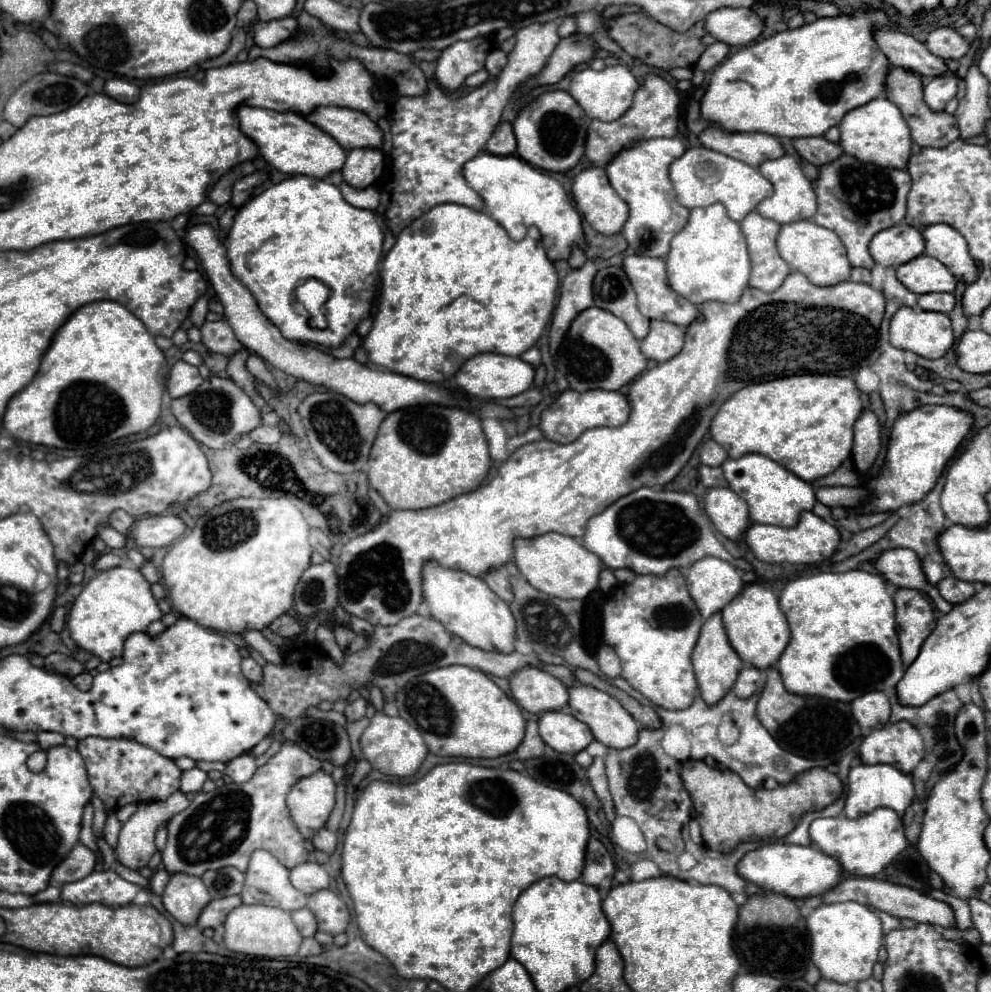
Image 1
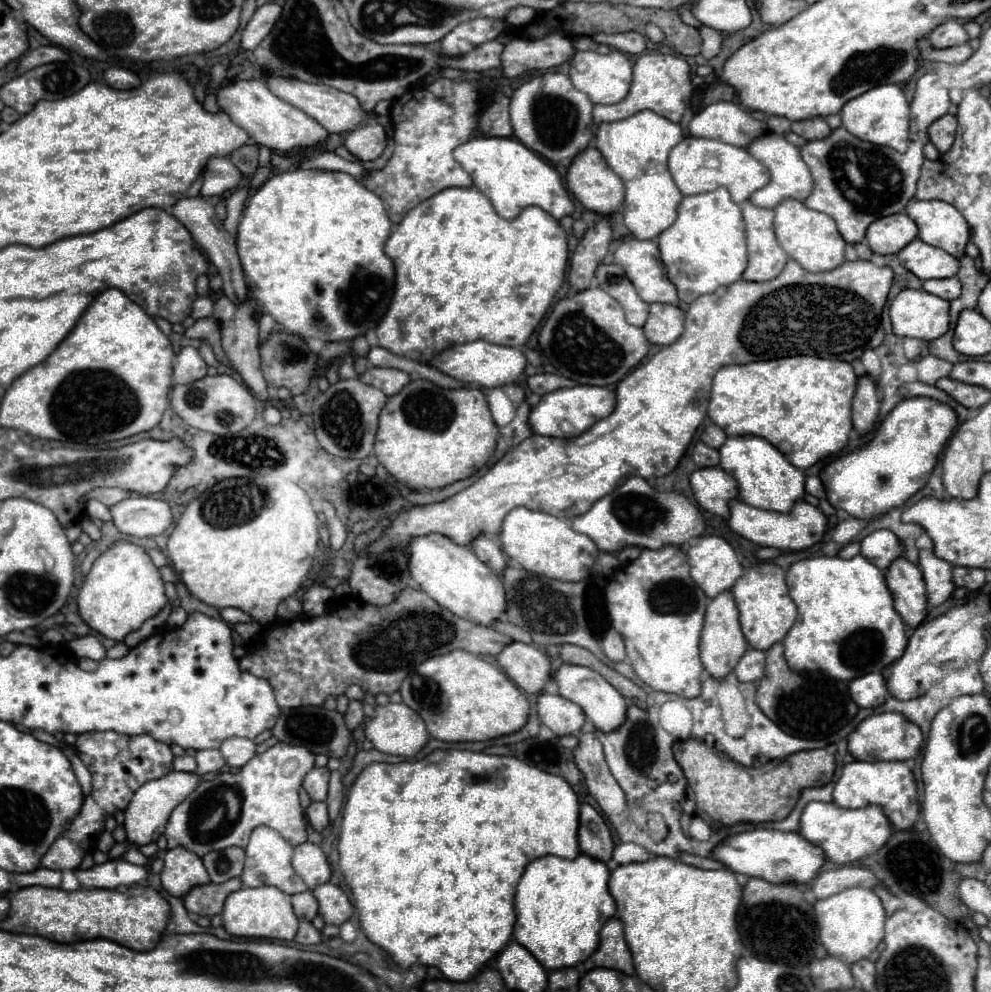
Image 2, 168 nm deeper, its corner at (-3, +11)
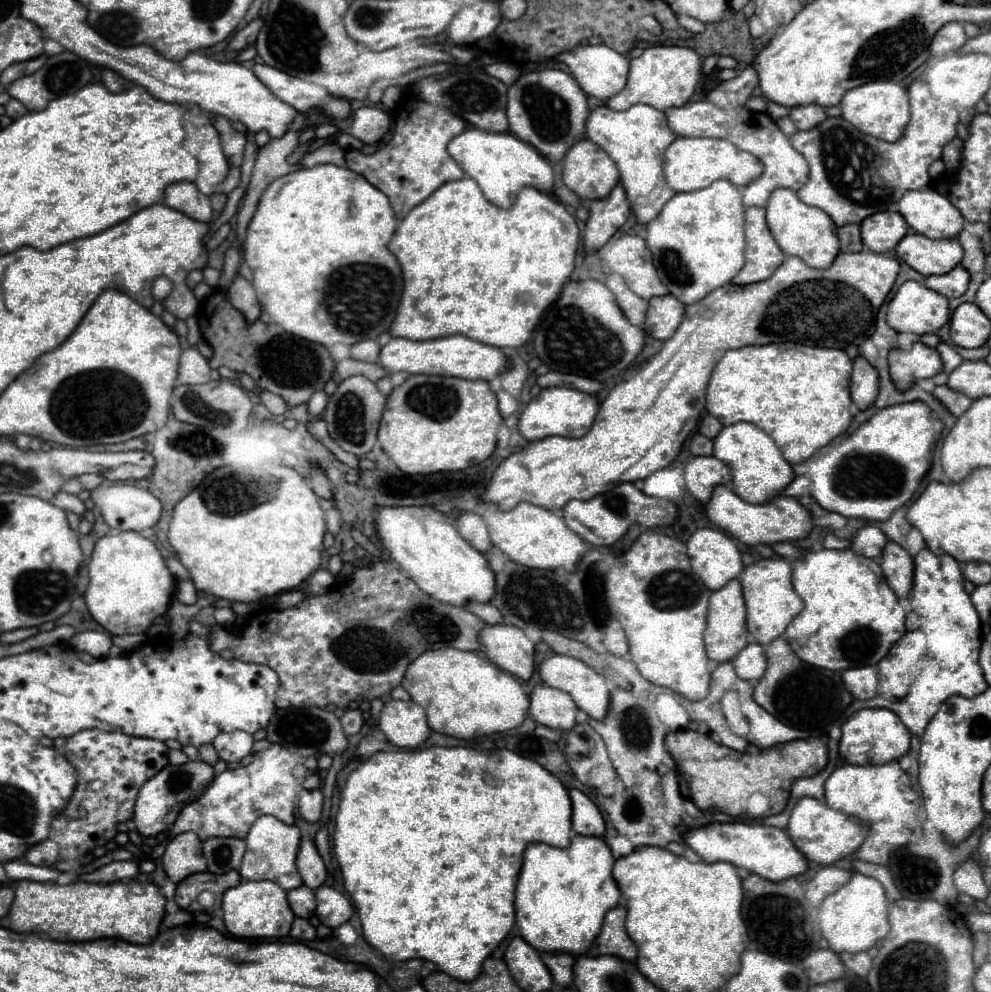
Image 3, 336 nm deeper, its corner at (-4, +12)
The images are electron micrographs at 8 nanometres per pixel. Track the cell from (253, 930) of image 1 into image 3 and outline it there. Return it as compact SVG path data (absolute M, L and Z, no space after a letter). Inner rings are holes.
M243 881L223 895L223 921L231 935L245 939L281 939L289 935L295 919L287 903L287 893L271 881Z

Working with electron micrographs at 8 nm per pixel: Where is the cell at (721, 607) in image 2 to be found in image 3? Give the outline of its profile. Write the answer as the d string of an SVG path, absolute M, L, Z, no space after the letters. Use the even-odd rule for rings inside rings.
M733 579L719 591L711 593L709 599L709 613L707 613L707 629L705 629L705 645L707 645L707 655L713 661L729 661L733 659L747 643L749 643L749 633L745 625L745 603L743 603L743 591L741 583Z

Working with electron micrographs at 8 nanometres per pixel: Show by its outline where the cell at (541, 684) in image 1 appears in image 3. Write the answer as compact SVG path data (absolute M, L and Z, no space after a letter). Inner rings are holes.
M507 623L485 625L479 631L479 643L483 645L487 659L497 667L519 679L531 677L535 645L523 629Z

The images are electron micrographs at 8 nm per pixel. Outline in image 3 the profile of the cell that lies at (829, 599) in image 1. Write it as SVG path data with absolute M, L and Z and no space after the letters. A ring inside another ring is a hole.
M851 549L811 551L793 563L793 589L805 601L805 609L789 623L785 639L799 659L829 671L877 665L905 633L905 609L887 585L877 559L855 555Z

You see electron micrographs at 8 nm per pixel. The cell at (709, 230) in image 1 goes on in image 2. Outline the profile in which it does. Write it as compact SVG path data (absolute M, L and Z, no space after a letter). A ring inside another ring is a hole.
M726 188L684 196L676 222L658 236L660 258L672 284L678 288L682 304L690 304L698 296L710 294L720 286L730 286L742 278L748 264L742 206L744 202L732 202Z

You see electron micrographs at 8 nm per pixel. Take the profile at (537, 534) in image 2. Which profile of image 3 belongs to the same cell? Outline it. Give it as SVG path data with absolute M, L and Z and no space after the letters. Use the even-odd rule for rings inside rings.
M519 503L511 511L501 509L487 509L483 513L483 519L489 527L491 543L501 549L511 561L523 563L525 567L533 569L559 569L575 571L579 559L587 553L587 543L575 535L565 523L559 513L547 511L543 507L531 505L531 503Z

